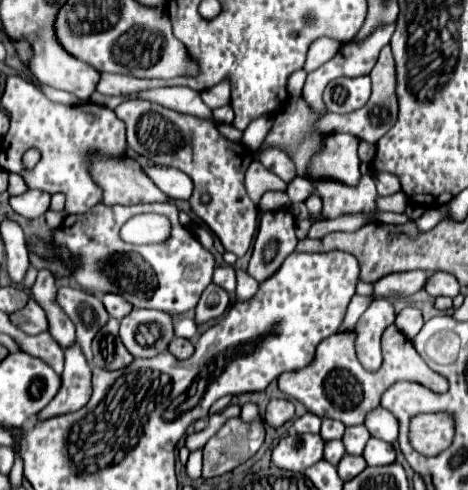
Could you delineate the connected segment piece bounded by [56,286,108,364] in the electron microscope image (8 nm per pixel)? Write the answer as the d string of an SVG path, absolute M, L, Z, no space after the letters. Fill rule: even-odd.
M62 286L58 288L56 294L56 304L64 310L64 314L74 322L76 332L78 332L78 344L88 360L88 364L92 364L92 354L90 354L90 342L94 338L94 334L106 324L108 314L104 304L100 302L98 296L86 292L86 290L78 290L78 288L70 288L70 286Z

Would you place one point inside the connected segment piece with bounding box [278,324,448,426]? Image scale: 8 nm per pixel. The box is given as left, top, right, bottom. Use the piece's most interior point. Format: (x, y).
(335, 385)

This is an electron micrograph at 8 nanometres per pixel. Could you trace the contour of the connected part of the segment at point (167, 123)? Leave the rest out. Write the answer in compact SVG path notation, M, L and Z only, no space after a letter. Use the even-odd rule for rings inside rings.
M126 100L114 112L126 124L126 140L134 152L150 158L154 164L178 168L192 178L192 210L212 228L228 252L244 256L254 238L260 214L244 188L244 172L252 162L252 152L246 146L242 152L242 146L224 138L210 120L182 114L150 100ZM204 194L210 194L210 202L206 204L202 202Z

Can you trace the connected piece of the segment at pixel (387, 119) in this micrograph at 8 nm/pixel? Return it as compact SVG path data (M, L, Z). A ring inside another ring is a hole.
M390 46L382 48L376 66L370 72L370 78L372 78L372 96L370 96L370 100L360 110L354 110L350 114L332 114L332 112L328 112L326 118L322 120L322 126L326 126L326 130L330 130L332 134L334 132L348 132L348 134L352 134L360 140L376 144L396 124L396 116L398 116L396 64L394 64L394 56L392 56Z

